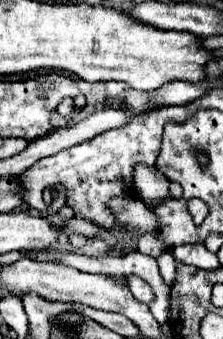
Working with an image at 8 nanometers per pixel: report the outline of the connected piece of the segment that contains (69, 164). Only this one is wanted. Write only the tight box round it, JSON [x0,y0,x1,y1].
[16,103,202,229]

